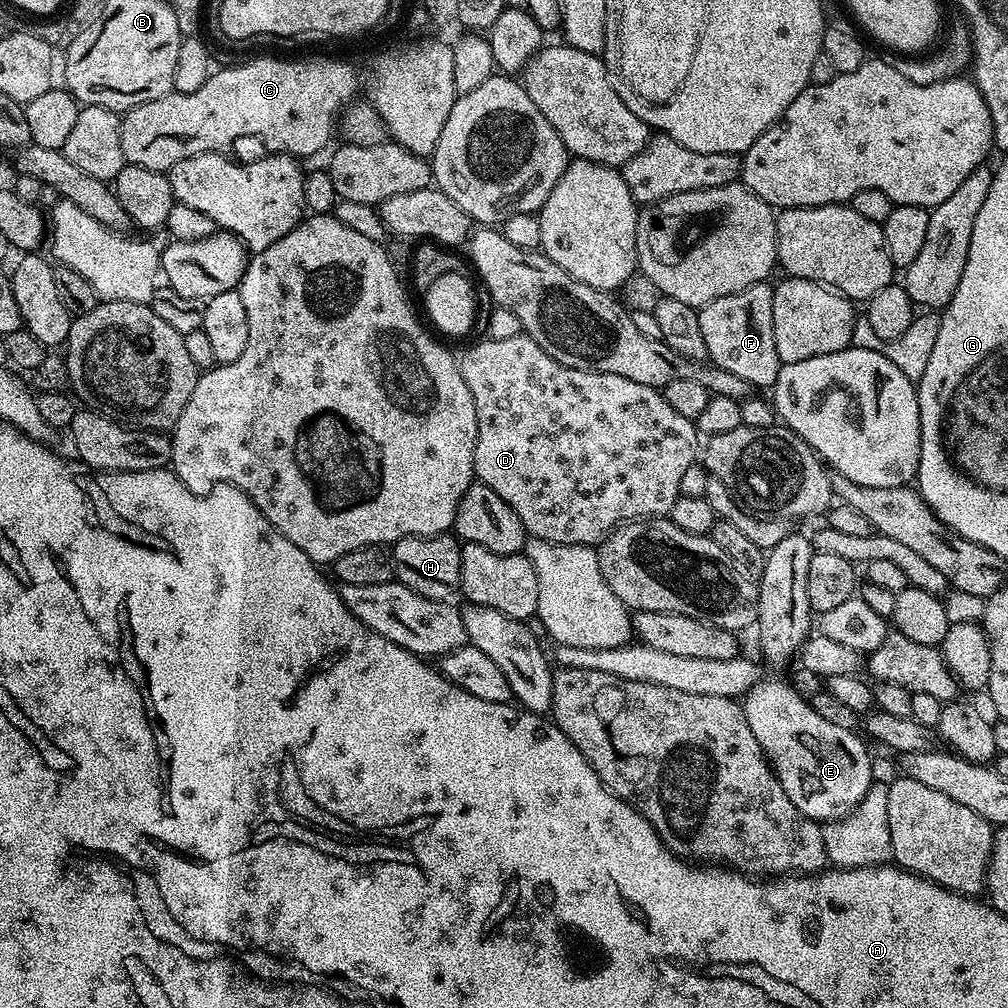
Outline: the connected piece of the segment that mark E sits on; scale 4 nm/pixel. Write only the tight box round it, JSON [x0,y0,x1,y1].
[743,679,874,822]

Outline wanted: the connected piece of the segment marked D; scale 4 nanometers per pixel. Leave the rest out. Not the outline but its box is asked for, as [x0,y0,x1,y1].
[458,334,698,546]

